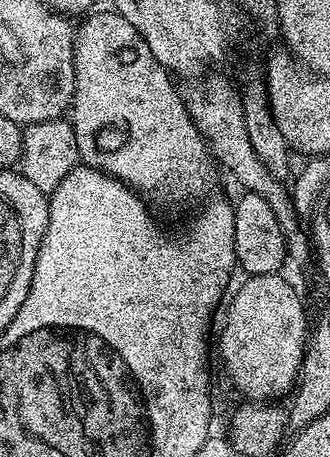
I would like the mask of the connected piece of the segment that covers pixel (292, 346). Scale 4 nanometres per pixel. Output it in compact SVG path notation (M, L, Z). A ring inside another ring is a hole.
M283 273L245 277L244 283L236 290L232 303L228 306L228 315L224 318L224 327L220 330L220 350L224 353L224 366L236 386L248 400L267 403L291 395L300 376L300 365L304 363L304 351L310 337L310 318L304 311L304 302L300 294L284 279Z

